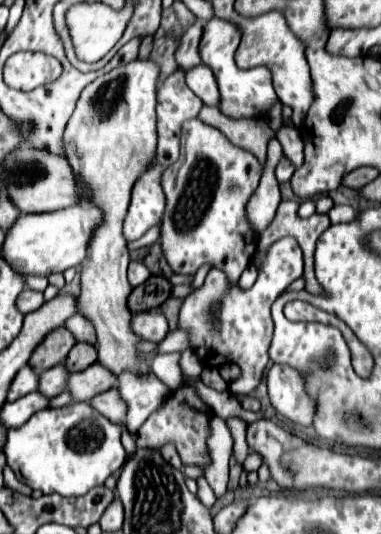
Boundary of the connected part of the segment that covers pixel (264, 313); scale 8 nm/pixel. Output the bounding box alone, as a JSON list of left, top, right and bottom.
[178,239,302,395]

